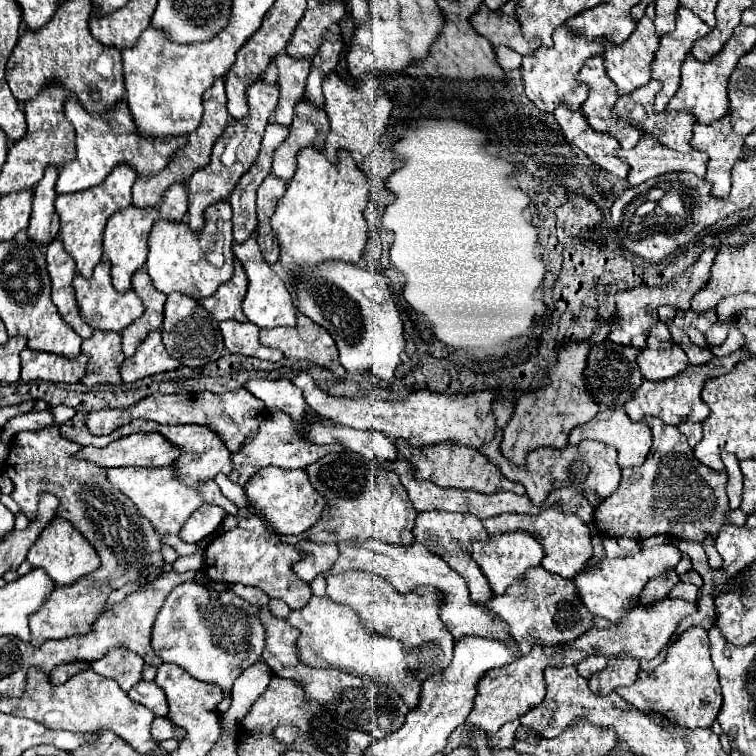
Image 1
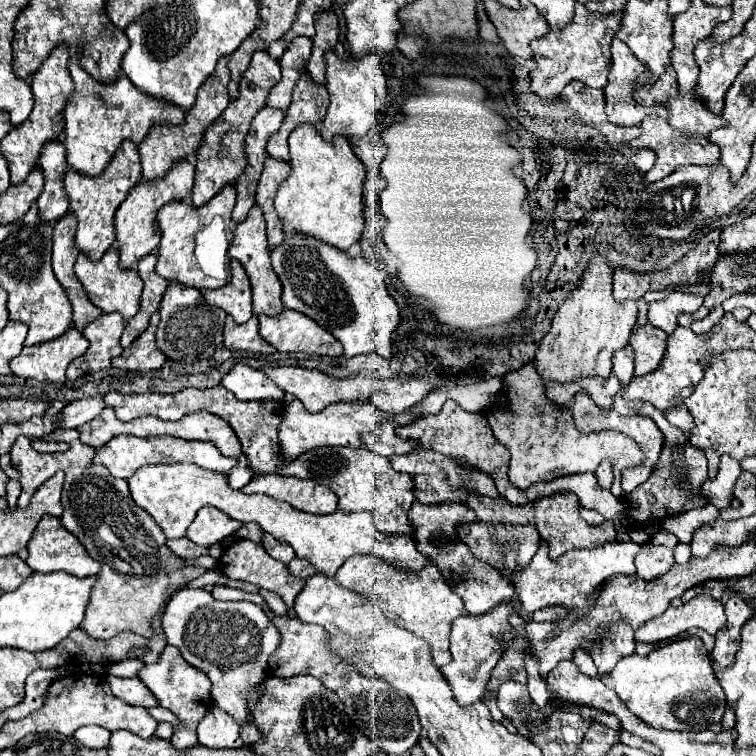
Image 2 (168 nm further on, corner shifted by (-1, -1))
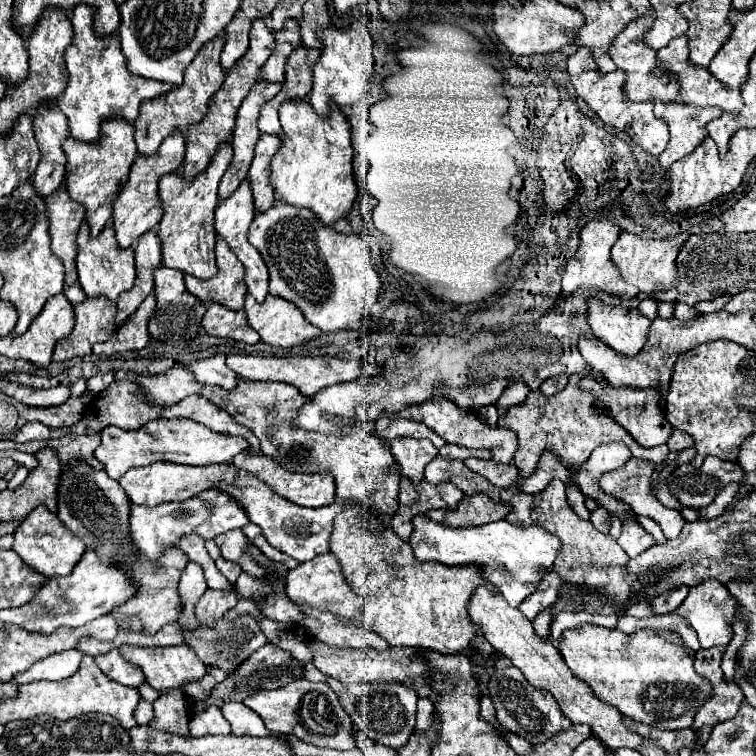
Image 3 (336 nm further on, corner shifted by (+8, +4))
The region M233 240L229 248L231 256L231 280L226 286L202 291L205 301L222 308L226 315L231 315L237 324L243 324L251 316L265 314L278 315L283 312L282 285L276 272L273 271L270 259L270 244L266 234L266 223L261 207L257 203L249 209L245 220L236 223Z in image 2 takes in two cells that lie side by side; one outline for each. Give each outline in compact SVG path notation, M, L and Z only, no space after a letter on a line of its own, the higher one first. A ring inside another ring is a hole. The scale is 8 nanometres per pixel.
M257 203L249 209L249 213L245 220L236 223L233 230L233 240L229 248L230 258L239 260L243 265L252 289L252 306L253 314L257 317L260 314L266 316L278 315L283 312L282 304L282 285L276 272L273 271L272 262L270 259L270 244L268 243L266 234L266 223L261 207Z
M232 258L230 263L230 282L222 288L204 289L202 293L208 304L222 308L237 324L243 324L254 316L251 283L239 260Z

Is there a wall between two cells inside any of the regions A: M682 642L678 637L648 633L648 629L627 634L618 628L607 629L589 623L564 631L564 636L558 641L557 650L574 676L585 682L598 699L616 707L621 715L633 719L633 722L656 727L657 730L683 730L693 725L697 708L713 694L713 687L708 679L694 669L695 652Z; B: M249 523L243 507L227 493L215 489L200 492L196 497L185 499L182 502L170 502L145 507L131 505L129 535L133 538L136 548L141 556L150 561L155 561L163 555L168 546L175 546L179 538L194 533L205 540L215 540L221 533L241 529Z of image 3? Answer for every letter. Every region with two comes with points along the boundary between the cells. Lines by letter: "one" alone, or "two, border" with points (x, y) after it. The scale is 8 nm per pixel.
A: one
B: two, border (196, 496), (207, 508), (208, 515), (193, 532)

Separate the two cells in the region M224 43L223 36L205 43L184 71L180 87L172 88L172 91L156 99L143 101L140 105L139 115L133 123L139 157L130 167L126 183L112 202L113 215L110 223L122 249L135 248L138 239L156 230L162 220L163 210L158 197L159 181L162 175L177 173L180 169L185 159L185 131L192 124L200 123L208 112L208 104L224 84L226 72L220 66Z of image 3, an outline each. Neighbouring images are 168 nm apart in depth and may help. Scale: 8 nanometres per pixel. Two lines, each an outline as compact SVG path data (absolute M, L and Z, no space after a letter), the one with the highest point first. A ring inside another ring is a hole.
M223 36L205 43L184 71L183 84L180 84L180 87L172 88L172 91L156 99L143 101L139 115L133 123L135 145L139 156L150 157L156 154L160 144L172 135L172 132L179 130L185 133L192 124L200 123L208 112L208 104L224 84L226 72L220 66L224 43Z
M179 130L172 132L160 144L156 154L150 157L139 156L130 167L128 179L122 190L112 202L113 215L110 223L118 245L122 249L135 248L138 239L148 232L156 230L162 220L163 210L158 197L159 181L162 175L177 173L185 159L185 134Z

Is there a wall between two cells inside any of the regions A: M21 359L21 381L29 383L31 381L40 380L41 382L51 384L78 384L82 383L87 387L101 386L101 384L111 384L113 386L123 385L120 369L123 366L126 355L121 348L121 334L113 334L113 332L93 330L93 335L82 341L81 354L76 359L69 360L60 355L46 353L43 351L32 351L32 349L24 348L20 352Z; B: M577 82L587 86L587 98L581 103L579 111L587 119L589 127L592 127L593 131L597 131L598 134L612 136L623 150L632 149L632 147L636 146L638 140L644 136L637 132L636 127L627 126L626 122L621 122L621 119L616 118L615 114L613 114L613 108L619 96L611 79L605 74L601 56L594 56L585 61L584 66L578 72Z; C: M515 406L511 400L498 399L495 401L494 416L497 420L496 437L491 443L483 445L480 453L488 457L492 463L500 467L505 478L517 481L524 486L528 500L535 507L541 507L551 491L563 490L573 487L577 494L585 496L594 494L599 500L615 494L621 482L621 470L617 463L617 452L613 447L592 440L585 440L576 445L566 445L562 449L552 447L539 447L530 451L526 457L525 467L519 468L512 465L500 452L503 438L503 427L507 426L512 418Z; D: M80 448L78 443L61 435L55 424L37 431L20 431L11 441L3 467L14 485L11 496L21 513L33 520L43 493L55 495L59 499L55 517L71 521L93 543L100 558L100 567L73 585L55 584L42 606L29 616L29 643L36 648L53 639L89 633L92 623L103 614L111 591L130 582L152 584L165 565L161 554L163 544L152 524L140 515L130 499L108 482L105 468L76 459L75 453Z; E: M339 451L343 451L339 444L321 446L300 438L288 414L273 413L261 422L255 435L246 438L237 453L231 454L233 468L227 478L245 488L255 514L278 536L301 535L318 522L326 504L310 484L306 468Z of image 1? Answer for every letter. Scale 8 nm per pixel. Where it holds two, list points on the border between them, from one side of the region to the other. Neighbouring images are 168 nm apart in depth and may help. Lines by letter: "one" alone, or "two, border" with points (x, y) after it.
A: two, border (81, 354), (87, 358), (86, 373), (80, 379), (81, 381)
B: one
C: one
D: one
E: two, border (305, 468), (284, 468), (274, 465), (263, 466), (253, 475), (246, 484), (246, 487)

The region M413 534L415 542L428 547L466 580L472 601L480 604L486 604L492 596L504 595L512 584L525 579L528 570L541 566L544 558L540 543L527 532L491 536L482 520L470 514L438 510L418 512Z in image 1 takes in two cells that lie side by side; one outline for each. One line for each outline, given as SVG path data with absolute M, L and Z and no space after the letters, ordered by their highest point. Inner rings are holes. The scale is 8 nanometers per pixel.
M447 511L418 512L413 529L415 542L422 543L429 551L444 559L453 571L459 573L470 590L475 603L486 604L493 596L493 591L480 567L472 560L472 546L475 542L487 542L491 535L486 532L482 520L475 515L447 513Z
M525 531L491 536L487 542L475 542L472 546L472 560L482 570L493 596L504 595L512 584L522 582L528 570L541 566L543 558L544 550L540 543Z

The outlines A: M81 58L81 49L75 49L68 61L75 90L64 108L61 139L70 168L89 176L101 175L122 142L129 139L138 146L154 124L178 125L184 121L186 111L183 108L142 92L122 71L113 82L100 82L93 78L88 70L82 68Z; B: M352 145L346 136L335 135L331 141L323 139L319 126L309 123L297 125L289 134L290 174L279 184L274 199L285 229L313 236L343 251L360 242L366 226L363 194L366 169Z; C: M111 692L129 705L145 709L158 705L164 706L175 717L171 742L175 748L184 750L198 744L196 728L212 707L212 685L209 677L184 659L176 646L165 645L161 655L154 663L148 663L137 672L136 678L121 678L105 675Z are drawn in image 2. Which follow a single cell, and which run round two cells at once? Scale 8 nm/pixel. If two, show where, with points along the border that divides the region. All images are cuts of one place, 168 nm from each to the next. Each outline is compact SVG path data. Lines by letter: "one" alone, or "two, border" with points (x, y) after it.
A: one
B: one
C: two, border (136, 678), (154, 696), (158, 704)

